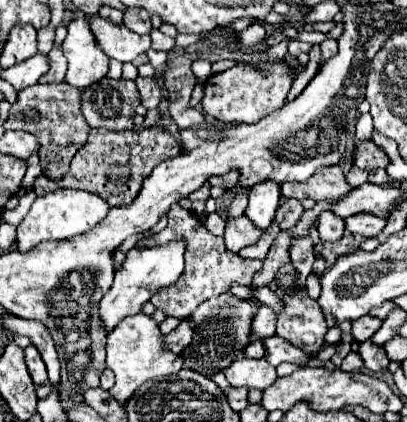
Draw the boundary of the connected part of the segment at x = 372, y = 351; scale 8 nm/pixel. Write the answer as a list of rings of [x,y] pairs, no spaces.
[[[366,340],[360,344],[358,352],[364,360],[364,366],[370,372],[386,372],[388,370],[390,358],[386,356],[386,350],[382,346],[376,346],[376,344],[372,344],[372,340]]]

